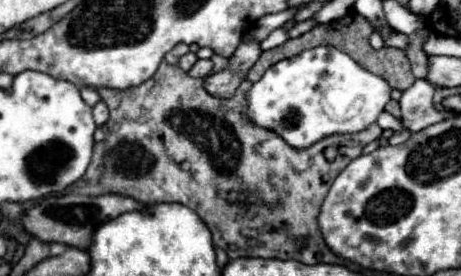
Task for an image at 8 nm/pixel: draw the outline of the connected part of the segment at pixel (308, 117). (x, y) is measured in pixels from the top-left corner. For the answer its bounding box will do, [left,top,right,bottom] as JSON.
[246,46,392,148]

